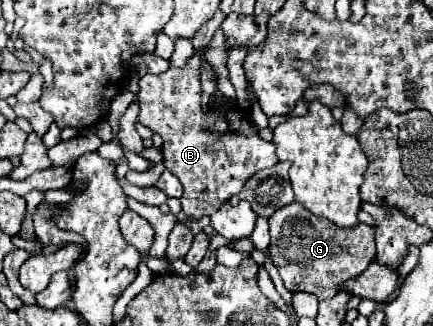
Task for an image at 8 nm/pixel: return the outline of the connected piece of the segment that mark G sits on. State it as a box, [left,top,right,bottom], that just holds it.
[268,201,376,299]

